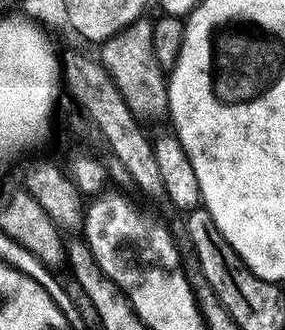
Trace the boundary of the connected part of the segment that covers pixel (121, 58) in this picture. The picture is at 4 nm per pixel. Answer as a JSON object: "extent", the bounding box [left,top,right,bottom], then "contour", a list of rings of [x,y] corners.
{"extent":[98,17,168,121],"contour":[[[148,17],[135,19],[130,25],[126,25],[117,35],[104,40],[98,47],[100,64],[107,69],[114,85],[118,85],[118,93],[130,105],[132,112],[141,120],[147,121],[151,115],[164,115],[168,110],[168,81],[165,68],[158,65],[158,57],[154,57],[154,29],[153,20]]]}

